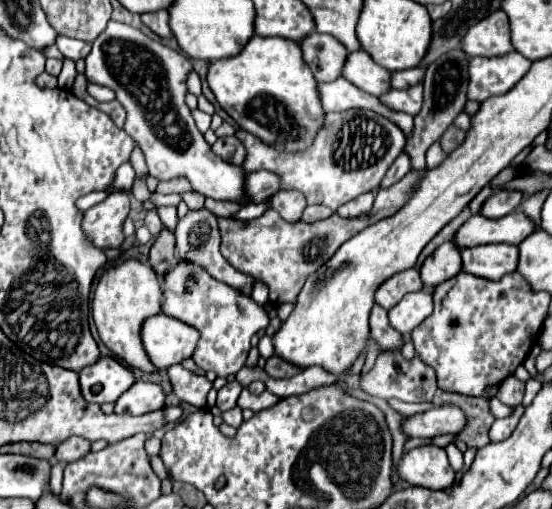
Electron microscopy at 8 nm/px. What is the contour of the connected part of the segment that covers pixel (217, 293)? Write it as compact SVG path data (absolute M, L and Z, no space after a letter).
M177 262L177 266L163 276L161 286L163 286L163 306L161 306L163 312L167 316L173 316L177 320L183 320L183 322L199 328L199 332L201 332L201 340L199 340L197 350L193 354L195 364L203 370L213 370L217 376L223 376L223 378L227 378L229 374L239 372L243 368L245 360L247 360L249 350L251 350L251 338L259 330L265 330L267 324L269 324L267 312L259 304L255 304L253 298L243 296L241 292L235 292L235 288L213 280L203 268L199 268L195 264Z

